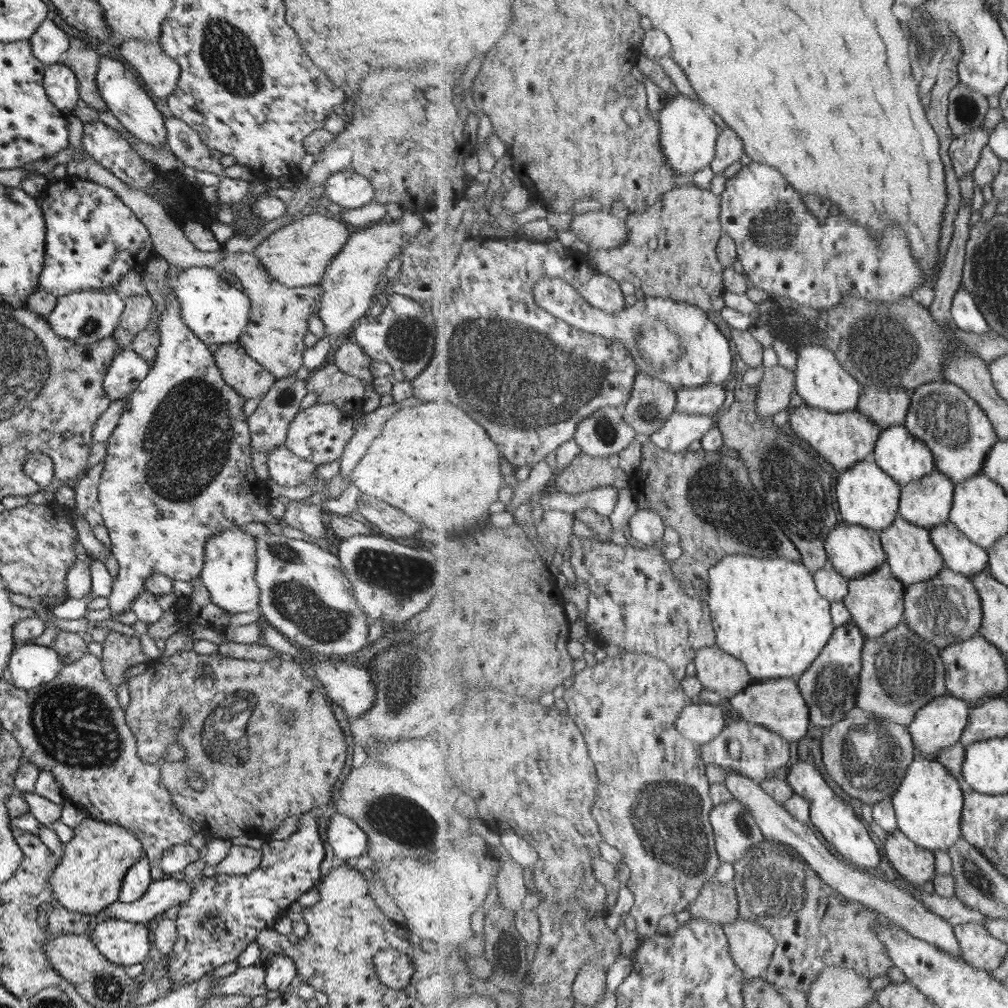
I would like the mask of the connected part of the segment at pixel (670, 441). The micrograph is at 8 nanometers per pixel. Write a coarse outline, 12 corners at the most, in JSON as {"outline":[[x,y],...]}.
{"outline":[[675,412],[650,437],[672,453],[687,450],[715,418]]}

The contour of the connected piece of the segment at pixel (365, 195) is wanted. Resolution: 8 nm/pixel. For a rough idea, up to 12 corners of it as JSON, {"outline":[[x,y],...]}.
{"outline":[[337,171],[323,182],[324,195],[343,208],[373,200],[367,178]]}

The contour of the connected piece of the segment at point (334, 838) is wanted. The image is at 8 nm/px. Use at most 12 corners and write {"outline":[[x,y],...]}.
{"outline":[[329,812],[325,830],[334,860],[367,851],[367,836],[346,816]]}

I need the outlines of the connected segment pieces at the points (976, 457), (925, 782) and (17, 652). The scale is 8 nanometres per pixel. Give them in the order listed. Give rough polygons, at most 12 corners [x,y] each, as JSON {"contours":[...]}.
{"contours":[[[957,384],[917,388],[904,425],[956,485],[1000,437]],[[914,760],[893,795],[899,829],[948,851],[962,836],[964,785]],[[19,644],[7,666],[13,686],[47,684],[63,668],[49,646]]]}

